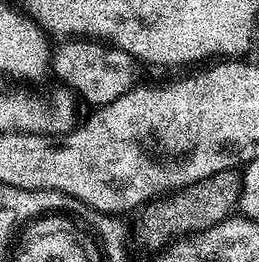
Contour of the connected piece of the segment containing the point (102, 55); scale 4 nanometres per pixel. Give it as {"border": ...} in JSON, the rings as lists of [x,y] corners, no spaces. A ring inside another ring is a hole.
{"border":[[[71,37],[51,52],[50,70],[60,79],[66,90],[74,93],[80,100],[92,103],[98,109],[125,97],[140,82],[140,64],[129,53],[110,46],[102,41],[92,41],[82,37]]]}

